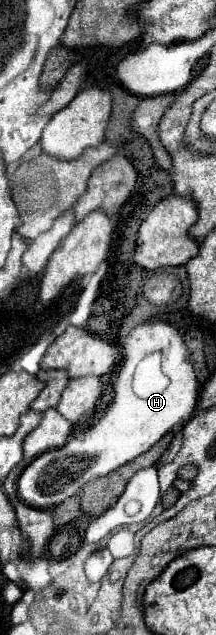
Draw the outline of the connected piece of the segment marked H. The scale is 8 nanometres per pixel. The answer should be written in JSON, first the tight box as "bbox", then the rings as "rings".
{"bbox":[17,320,199,510],"rings":[[[163,320],[139,324],[123,340],[123,348],[125,360],[117,374],[115,398],[107,414],[81,438],[73,438],[63,448],[41,454],[23,470],[17,492],[25,504],[41,510],[61,504],[75,496],[89,480],[107,476],[135,460],[175,424],[187,422],[193,416],[199,384],[187,358],[185,342],[173,324]]]}

